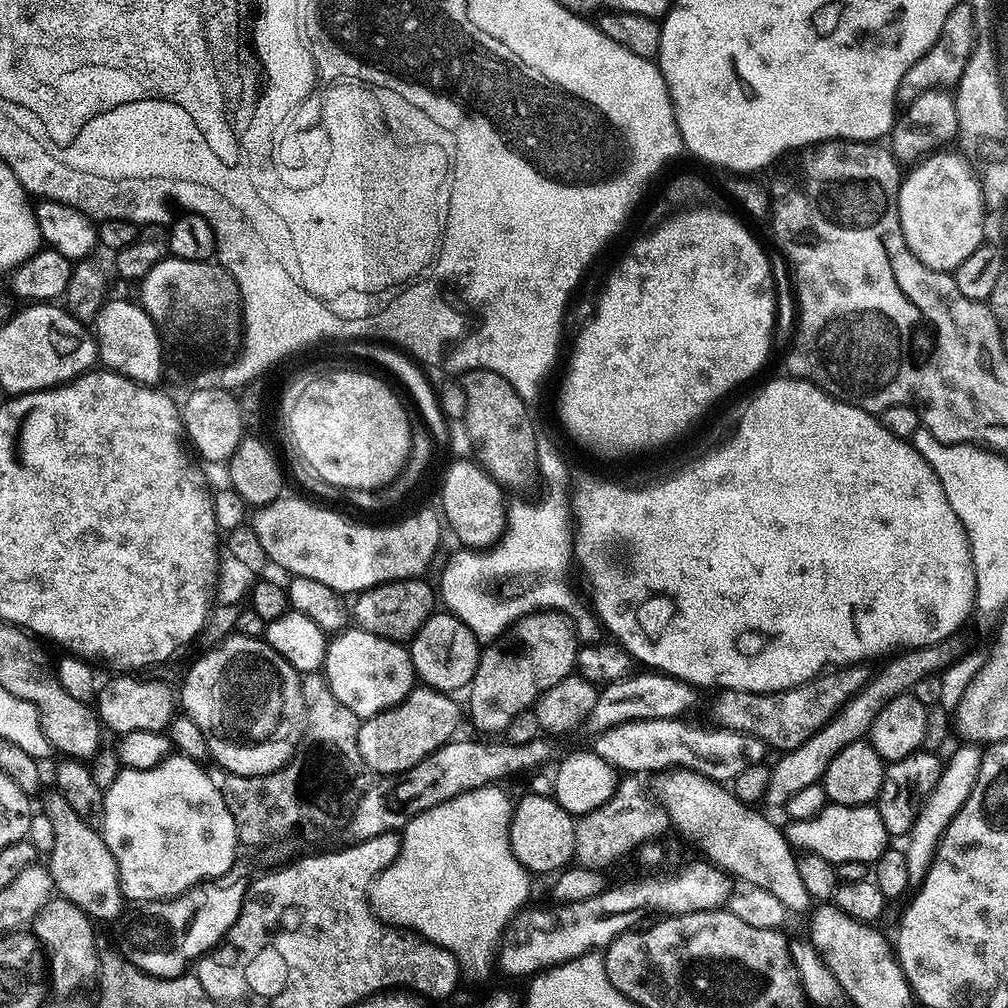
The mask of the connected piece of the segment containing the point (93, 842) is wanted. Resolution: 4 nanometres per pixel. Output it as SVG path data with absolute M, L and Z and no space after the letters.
M52 794L46 805L50 822L54 822L54 846L50 853L52 861L46 864L52 874L55 891L70 903L80 907L93 921L116 920L126 905L121 890L120 874L103 835L93 825L80 820L74 810L59 794Z

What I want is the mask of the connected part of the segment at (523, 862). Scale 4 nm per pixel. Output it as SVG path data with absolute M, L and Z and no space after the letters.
M524 794L521 800L517 799L512 810L512 825L508 828L508 837L512 853L516 855L520 865L532 874L536 872L559 873L573 863L576 855L576 820L569 812L562 810L562 806L556 803L552 796Z

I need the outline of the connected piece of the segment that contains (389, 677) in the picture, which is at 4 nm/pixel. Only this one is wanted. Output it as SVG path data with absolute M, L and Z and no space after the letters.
M349 626L333 635L328 641L328 649L324 655L322 674L328 679L330 690L346 710L350 710L358 718L376 716L387 708L401 704L407 698L418 677L412 665L412 653L401 641L387 640L374 632L367 632L359 626Z

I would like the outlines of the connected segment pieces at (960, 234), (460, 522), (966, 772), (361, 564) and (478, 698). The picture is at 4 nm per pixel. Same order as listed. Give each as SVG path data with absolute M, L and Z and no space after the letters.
M934 151L923 159L917 168L909 172L907 169L896 194L900 229L906 238L906 246L918 262L930 270L952 274L962 261L985 243L984 233L980 230L980 196L976 196L972 176L962 171L964 164L954 164Z
M475 459L456 460L444 472L444 485L440 488L439 511L452 527L452 532L461 540L461 545L480 550L491 546L504 535L506 523L506 499L497 480L487 468Z
M964 742L961 743L957 753L943 765L940 778L920 808L920 814L906 840L904 853L906 864L910 866L911 885L918 886L924 880L929 866L932 865L932 859L936 856L940 839L958 814L958 810L962 810L966 798L970 798L970 790L974 790L974 782L978 778L981 757L981 749L975 743Z
M288 495L259 505L251 513L250 526L254 534L258 534L258 542L262 542L262 550L266 550L269 561L285 568L292 576L315 578L335 592L356 594L392 580L423 577L436 556L442 516L435 507L424 508L406 517L401 524L375 528L372 524L347 520L342 513L323 508L323 503L311 504Z
M545 610L543 612L533 613L531 616L524 617L523 620L519 621L519 624L515 627L514 633L520 640L524 640L524 645L517 650L516 656L507 656L502 649L496 648L500 646L488 646L483 649L480 653L480 661L478 662L478 670L474 670L474 678L471 684L466 689L466 695L468 695L468 708L466 704L466 712L472 715L472 724L480 732L504 732L524 711L531 709L535 705L536 701L540 699L542 694L546 694L546 690L550 690L550 686L558 686L558 682L562 682L562 678L573 675L574 669L576 668L576 653L578 651L578 636L574 631L573 625L569 623L563 615L556 613L552 610Z

